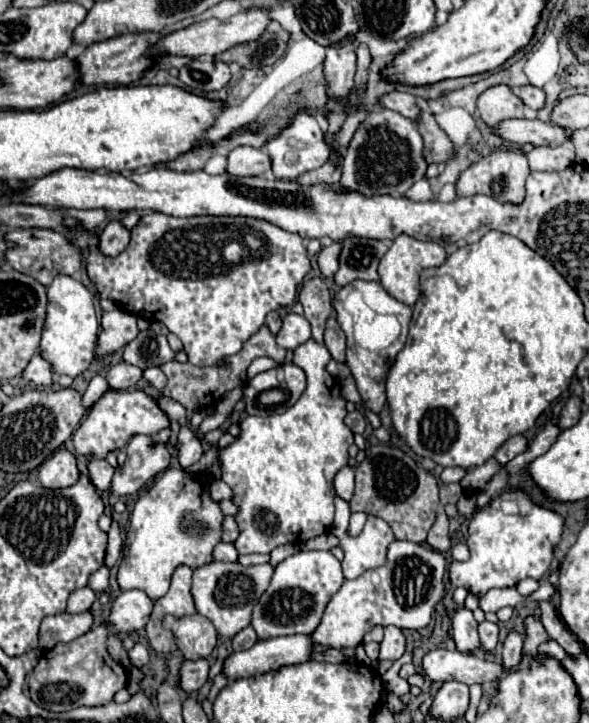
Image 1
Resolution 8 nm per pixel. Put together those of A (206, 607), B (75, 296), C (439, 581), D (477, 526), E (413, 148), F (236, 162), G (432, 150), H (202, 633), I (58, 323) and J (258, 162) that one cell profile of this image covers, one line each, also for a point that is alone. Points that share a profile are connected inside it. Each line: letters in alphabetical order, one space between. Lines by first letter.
A
B I
C
D
E
F J
G
H

